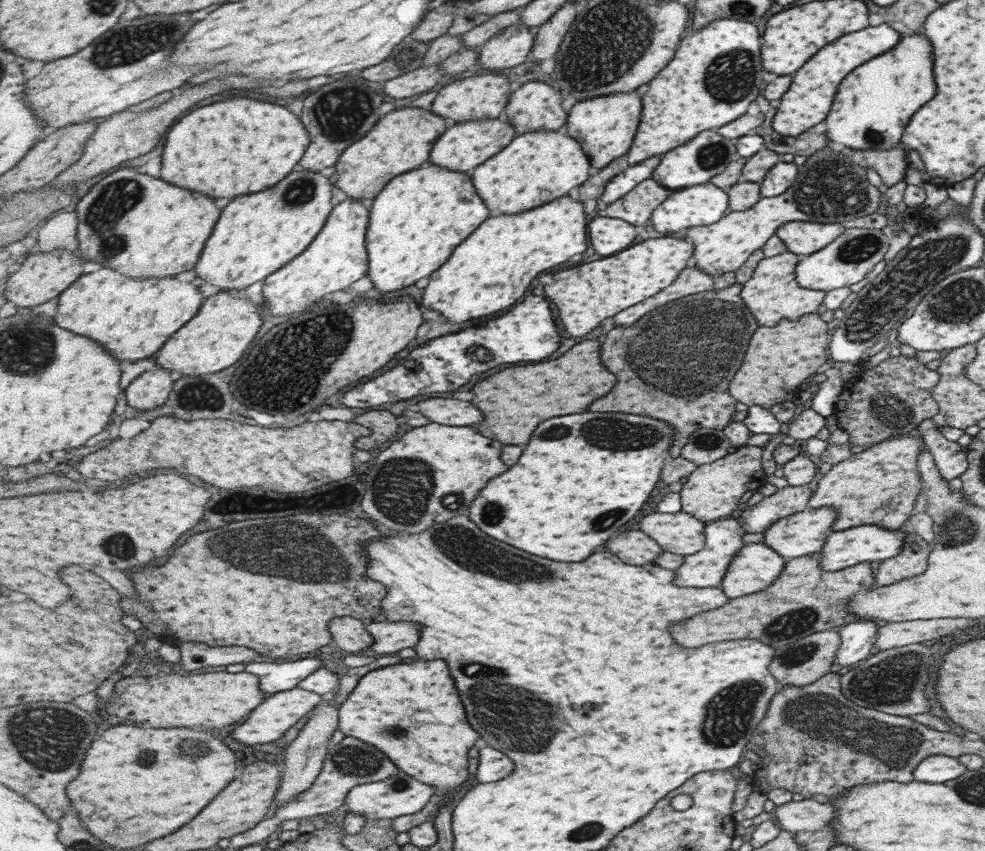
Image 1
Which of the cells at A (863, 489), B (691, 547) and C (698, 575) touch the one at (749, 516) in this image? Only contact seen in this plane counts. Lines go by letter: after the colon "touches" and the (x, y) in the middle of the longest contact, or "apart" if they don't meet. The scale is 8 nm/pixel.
A: touches (808, 500)
B: apart
C: touches (740, 524)

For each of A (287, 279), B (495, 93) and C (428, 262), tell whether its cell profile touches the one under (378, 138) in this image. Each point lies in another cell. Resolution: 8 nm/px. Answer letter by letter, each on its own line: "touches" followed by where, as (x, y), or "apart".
A: touches (360, 199)
B: touches (440, 115)
C: touches (396, 177)

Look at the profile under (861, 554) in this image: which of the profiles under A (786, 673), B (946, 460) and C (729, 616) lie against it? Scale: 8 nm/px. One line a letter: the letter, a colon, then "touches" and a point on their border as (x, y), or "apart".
A: apart
B: apart
C: touches (841, 568)

